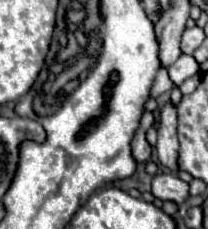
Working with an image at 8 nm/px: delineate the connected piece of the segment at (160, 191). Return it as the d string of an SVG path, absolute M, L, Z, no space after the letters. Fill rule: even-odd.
M158 174L152 180L152 194L160 200L170 200L180 206L188 198L188 184L176 174Z

